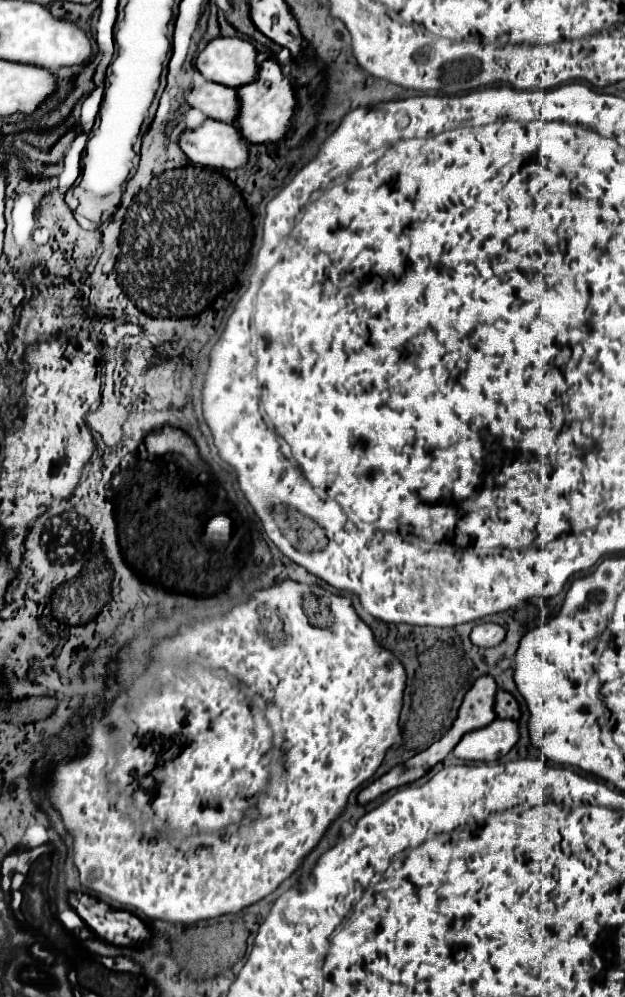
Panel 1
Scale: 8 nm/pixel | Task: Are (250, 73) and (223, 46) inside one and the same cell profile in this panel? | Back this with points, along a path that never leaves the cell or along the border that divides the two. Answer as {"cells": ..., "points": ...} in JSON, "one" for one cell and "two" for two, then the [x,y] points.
{"cells":"one","points":[[240,57]]}

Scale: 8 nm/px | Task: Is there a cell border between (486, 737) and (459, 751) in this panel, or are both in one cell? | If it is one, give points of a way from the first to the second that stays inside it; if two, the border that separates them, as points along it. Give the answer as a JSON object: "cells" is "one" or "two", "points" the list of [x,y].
{"cells":"one","points":[[473,748]]}

